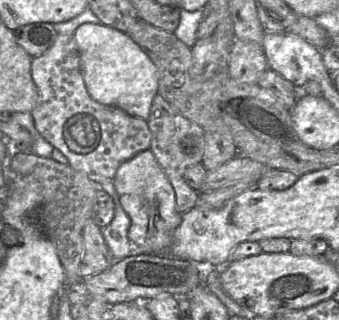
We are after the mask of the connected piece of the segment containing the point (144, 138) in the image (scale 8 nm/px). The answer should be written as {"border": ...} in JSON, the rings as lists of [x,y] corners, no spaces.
{"border":[[[58,33],[54,44],[43,55],[33,58],[31,72],[39,92],[37,104],[31,111],[35,127],[54,148],[64,154],[68,164],[75,170],[101,184],[113,180],[122,163],[150,148],[151,131],[147,121],[131,116],[120,108],[101,104],[90,96],[84,83],[74,34]]]}

